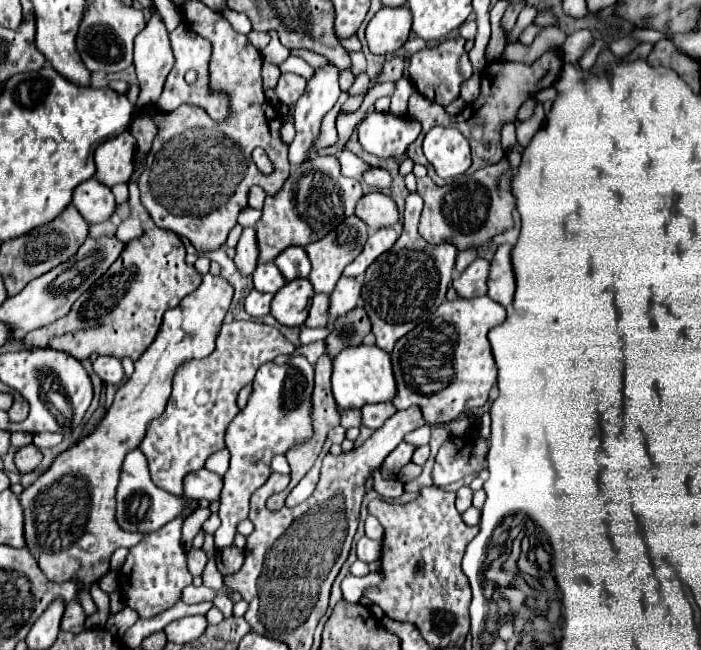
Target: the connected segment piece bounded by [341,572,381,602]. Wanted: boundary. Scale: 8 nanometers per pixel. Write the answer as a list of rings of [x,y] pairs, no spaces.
[[[371,572],[371,574],[363,576],[363,578],[357,578],[357,576],[351,576],[351,574],[345,576],[345,580],[341,583],[343,598],[347,602],[359,602],[363,590],[367,586],[371,586],[371,584],[377,584],[379,578],[381,578],[379,572]]]

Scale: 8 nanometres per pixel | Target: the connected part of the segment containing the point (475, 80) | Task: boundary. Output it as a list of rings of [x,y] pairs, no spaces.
[[[473,74],[467,82],[461,84],[461,98],[465,102],[473,102],[477,100],[477,96],[479,96],[479,76]]]

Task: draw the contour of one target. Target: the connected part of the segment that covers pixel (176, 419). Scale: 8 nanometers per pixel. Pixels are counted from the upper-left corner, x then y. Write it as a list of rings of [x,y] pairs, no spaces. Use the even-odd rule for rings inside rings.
[[[259,322],[223,324],[213,354],[207,356],[207,360],[193,360],[179,368],[165,412],[149,424],[147,436],[139,444],[149,460],[151,480],[177,498],[189,500],[183,492],[183,478],[189,472],[203,468],[213,452],[225,448],[225,430],[239,414],[239,390],[253,382],[253,376],[263,362],[293,352],[295,346],[273,326]]]

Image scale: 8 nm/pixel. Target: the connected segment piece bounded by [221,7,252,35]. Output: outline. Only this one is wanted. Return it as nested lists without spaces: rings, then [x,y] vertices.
[[[227,7],[227,10],[224,10],[221,14],[237,32],[247,35],[252,31],[251,22],[244,13],[236,12]]]

